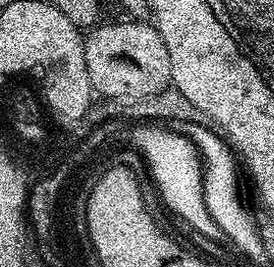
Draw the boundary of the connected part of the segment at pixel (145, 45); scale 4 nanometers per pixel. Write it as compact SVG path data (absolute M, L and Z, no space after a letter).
M123 19L113 25L100 23L85 36L86 71L93 90L101 98L129 101L142 99L172 85L170 55L166 55L168 42L155 24L144 19Z

